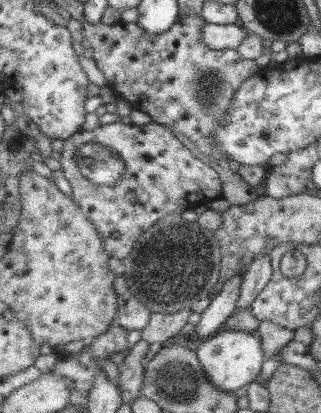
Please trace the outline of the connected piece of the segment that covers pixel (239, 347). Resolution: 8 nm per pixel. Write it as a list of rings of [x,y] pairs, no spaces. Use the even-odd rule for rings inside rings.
[[[226,331],[202,340],[195,349],[198,361],[202,363],[206,377],[212,385],[226,392],[239,392],[242,387],[255,382],[261,374],[266,360],[257,332]]]

